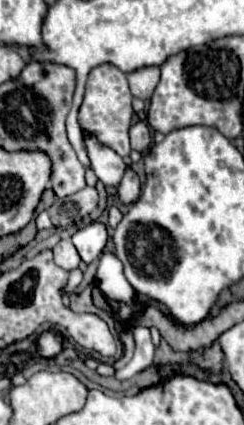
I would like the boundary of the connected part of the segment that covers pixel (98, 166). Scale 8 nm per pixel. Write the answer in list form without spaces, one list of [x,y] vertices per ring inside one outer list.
[[[87,138],[85,140],[87,146],[87,154],[91,160],[91,168],[97,174],[97,178],[105,184],[105,186],[119,186],[123,180],[123,172],[125,172],[125,164],[121,160],[121,156],[117,156],[111,148],[105,148],[103,144],[97,144],[97,140]]]

